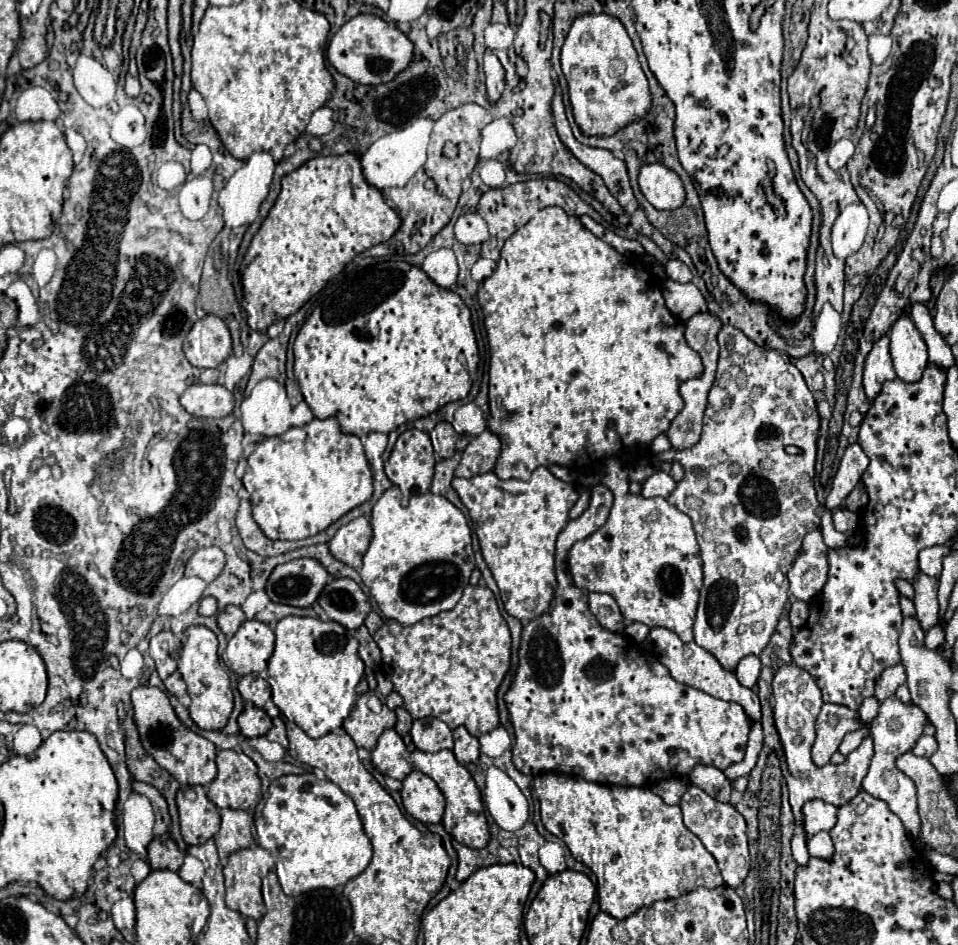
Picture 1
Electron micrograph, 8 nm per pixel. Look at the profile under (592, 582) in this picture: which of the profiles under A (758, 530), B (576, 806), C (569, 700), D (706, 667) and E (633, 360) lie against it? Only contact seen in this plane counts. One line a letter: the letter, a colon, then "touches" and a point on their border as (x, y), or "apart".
A: touches (699, 556)
B: apart
C: touches (588, 536)
D: touches (673, 632)
E: touches (608, 458)

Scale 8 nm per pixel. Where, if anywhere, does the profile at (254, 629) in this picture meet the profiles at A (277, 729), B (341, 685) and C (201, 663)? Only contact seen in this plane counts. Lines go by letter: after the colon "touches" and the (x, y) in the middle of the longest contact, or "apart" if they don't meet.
A: apart
B: touches (272, 650)
C: touches (224, 664)

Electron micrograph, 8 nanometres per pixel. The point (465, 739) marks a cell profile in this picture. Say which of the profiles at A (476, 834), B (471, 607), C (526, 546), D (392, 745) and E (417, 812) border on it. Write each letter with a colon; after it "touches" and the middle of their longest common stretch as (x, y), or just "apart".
A: touches (456, 758)
B: touches (467, 730)
C: apart
D: apart
E: apart

